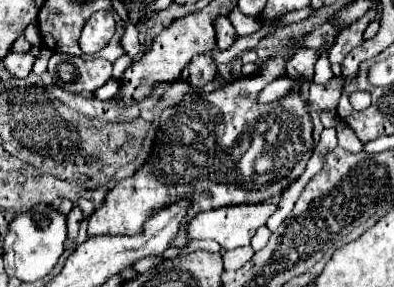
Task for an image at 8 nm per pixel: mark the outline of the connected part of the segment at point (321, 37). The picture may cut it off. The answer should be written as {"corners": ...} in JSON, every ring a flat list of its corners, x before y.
{"corners":[[325,21,323,25,315,27,313,33,309,37,305,37,303,47,311,47,311,49,319,49,319,43,333,43,335,41,335,27,331,27,331,21]]}

